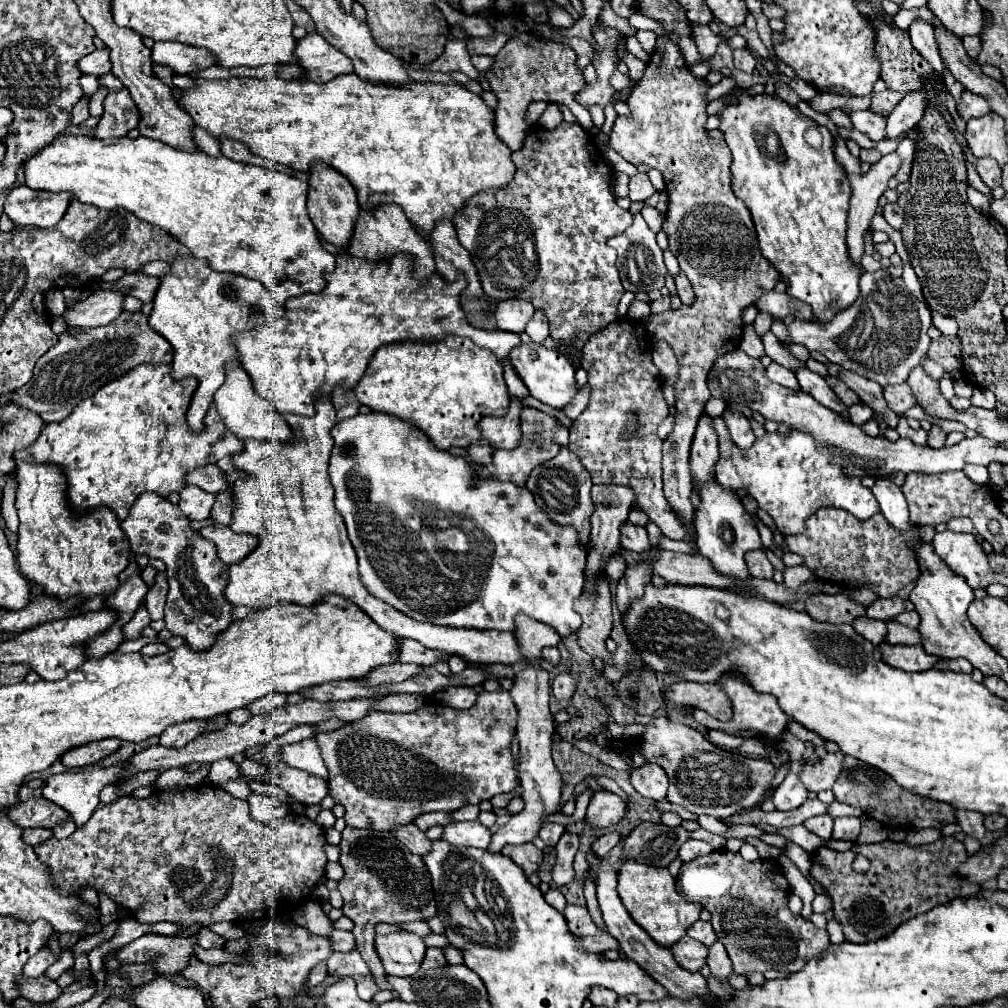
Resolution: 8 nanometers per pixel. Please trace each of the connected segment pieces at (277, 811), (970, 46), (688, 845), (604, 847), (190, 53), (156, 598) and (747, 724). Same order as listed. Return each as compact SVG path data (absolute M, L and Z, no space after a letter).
M250 794L248 804L250 816L258 822L270 822L274 818L284 818L288 814L288 804L264 794Z
M966 36L966 38L962 38L962 44L964 44L968 56L976 60L976 56L978 56L978 52L980 52L980 48L982 48L982 46L980 46L980 36Z
M686 840L680 848L680 860L682 862L690 862L698 856L704 856L704 854L710 854L714 852L714 848L708 844L708 842L702 842L702 840Z
M608 832L608 834L604 834L604 836L600 836L600 838L594 840L592 850L594 850L598 856L606 856L620 840L622 840L622 836L620 836L618 832Z
M156 42L152 46L152 62L170 66L176 74L190 74L212 66L214 56L204 48L180 42Z
M158 572L154 578L154 584L146 596L146 608L150 612L152 620L160 620L164 614L164 604L166 604L166 594L168 594L168 580L166 572Z
M728 672L724 674L718 682L716 682L724 692L726 696L730 698L732 702L732 718L728 722L720 722L720 720L714 720L708 716L708 712L702 712L698 708L692 708L690 714L692 718L696 720L698 726L706 728L706 730L722 730L726 734L732 734L736 738L744 738L744 732L750 732L752 736L764 736L768 738L770 742L774 742L778 736L776 734L782 734L786 730L786 724L788 724L788 716L786 712L782 712L782 708L778 708L778 700L774 700L774 696L770 694L760 694L760 692L754 692L754 688L748 684L748 680L744 676L740 676L738 672Z

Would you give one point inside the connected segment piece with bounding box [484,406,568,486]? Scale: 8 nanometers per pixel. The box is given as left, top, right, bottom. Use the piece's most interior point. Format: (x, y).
(542, 435)

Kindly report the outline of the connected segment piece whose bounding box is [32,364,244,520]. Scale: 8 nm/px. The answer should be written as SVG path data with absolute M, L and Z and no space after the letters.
M142 364L122 378L102 386L94 396L82 400L72 414L54 424L46 424L40 432L40 438L32 444L36 450L44 446L44 462L56 464L64 470L68 480L68 502L76 514L86 514L96 508L110 508L124 520L130 512L130 506L142 492L154 492L166 498L172 492L180 492L186 484L186 472L194 468L216 464L224 456L242 452L244 444L224 426L216 408L212 406L206 416L206 430L202 434L192 434L186 424L186 410L190 406L192 394L196 390L196 380L186 378L176 382L166 364Z

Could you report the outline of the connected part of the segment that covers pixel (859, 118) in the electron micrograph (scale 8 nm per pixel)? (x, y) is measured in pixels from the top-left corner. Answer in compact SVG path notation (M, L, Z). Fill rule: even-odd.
M864 110L864 112L850 112L850 118L852 118L852 124L856 130L860 130L862 134L866 134L870 140L884 140L886 132L886 118L884 116L878 116L870 110Z

